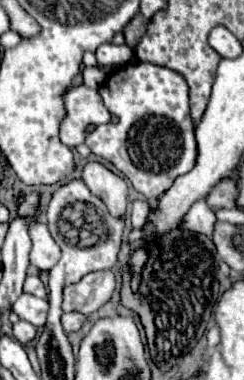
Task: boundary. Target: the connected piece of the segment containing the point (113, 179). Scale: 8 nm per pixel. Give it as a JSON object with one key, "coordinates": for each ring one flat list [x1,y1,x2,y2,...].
{"coordinates":[[87,162,83,168,83,182,99,196,113,216,123,216,127,210,127,182,99,162]]}

